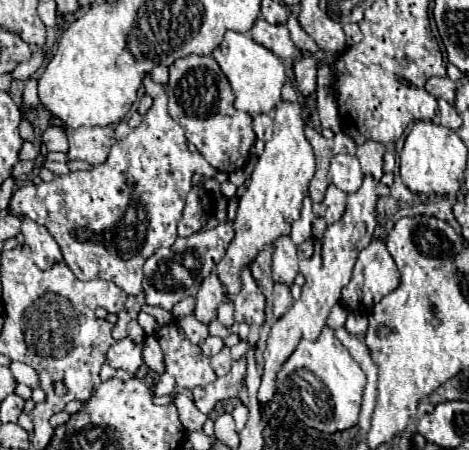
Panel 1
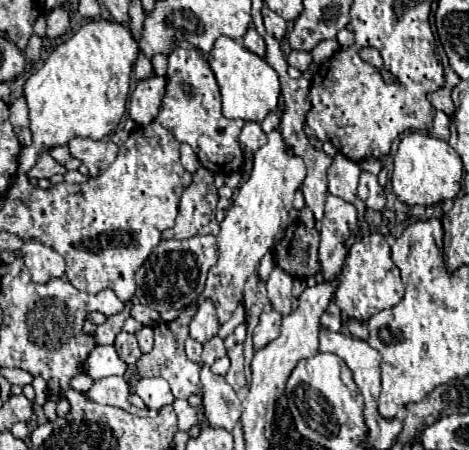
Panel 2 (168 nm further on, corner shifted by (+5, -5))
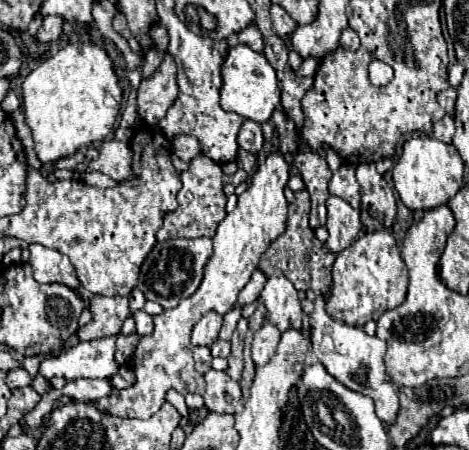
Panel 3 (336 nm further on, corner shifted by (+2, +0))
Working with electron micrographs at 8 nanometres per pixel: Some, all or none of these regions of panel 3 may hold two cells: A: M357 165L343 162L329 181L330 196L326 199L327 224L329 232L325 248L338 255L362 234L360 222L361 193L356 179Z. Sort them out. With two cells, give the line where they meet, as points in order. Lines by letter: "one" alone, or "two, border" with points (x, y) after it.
A: two, border (331, 195), (342, 197), (359, 211)

